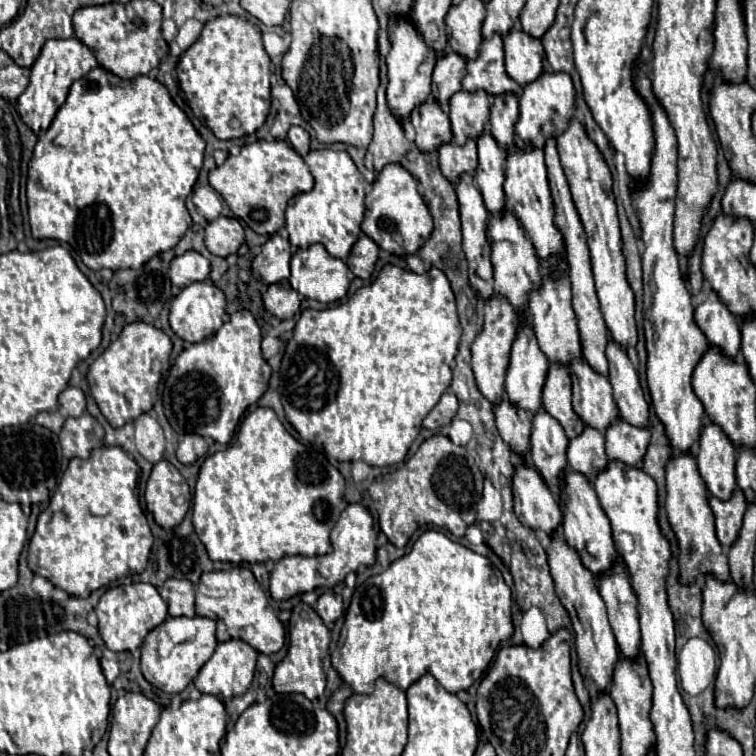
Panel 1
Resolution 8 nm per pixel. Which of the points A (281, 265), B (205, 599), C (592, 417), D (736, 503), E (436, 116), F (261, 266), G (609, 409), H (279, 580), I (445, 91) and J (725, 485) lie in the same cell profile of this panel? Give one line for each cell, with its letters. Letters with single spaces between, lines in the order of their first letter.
A F
B
C G
D
E
H
I
J

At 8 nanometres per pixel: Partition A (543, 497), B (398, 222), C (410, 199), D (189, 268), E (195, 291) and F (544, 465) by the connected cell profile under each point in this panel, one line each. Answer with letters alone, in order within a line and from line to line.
A
B C
D
E
F

